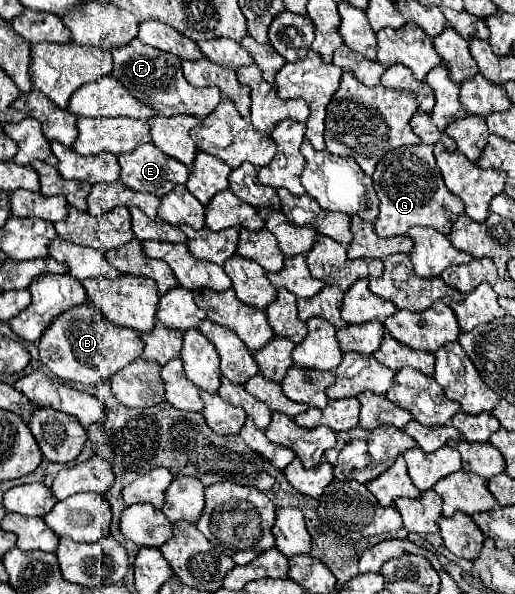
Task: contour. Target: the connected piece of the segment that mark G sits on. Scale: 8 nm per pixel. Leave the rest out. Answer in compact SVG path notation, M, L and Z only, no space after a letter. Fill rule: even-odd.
M427 144L403 146L387 152L377 164L373 184L381 200L375 232L385 238L405 234L411 226L431 226L441 234L449 234L453 222L465 210L463 200L447 190L433 158L433 146Z

